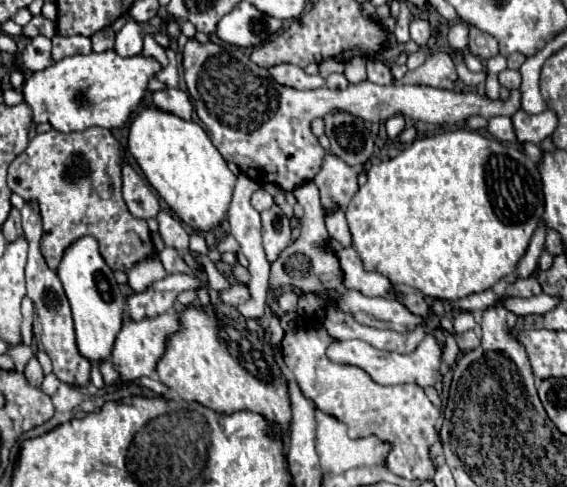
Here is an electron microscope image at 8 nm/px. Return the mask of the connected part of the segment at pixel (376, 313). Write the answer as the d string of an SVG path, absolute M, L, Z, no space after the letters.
M346 289L346 297L336 301L336 307L350 311L358 323L374 329L394 329L398 333L406 333L414 329L414 325L424 323L422 317L410 313L394 295L366 297L358 291Z

